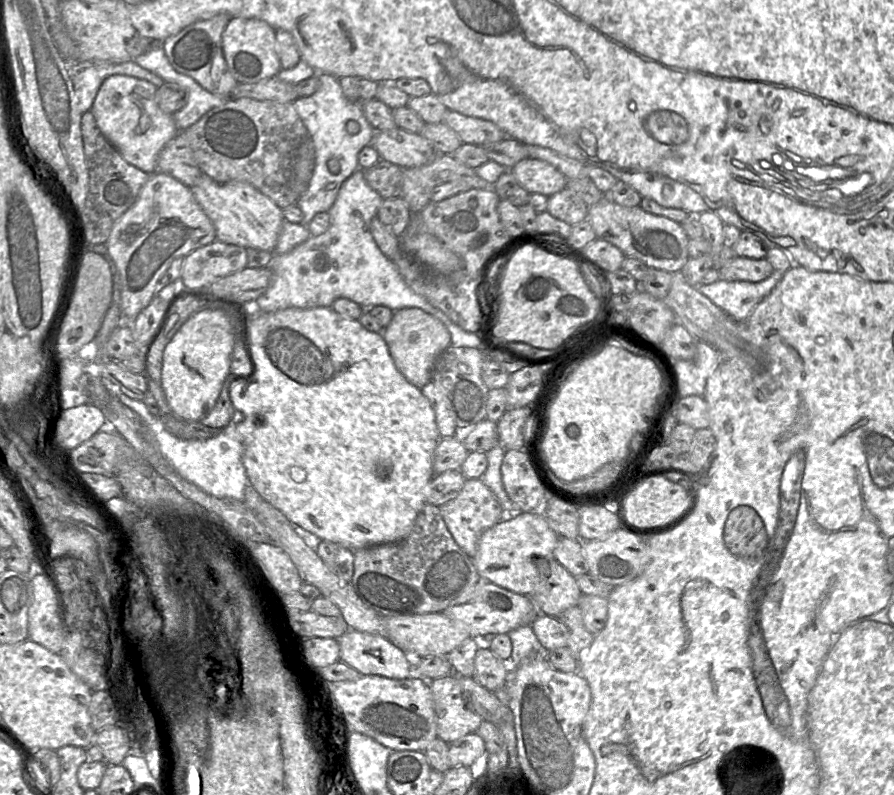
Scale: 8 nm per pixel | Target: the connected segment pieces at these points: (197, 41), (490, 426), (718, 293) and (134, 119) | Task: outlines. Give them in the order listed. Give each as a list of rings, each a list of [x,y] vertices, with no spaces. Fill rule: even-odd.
[[[220,13],[209,19],[196,21],[168,37],[162,44],[169,62],[176,71],[190,76],[208,92],[222,97],[230,97],[238,84],[227,65],[222,49],[222,34],[231,18],[234,17]]]
[[[483,419],[473,428],[459,428],[454,435],[461,438],[469,452],[487,452],[499,444],[497,422]]]
[[[774,269],[769,277],[759,282],[719,279],[712,284],[700,285],[698,289],[721,308],[733,323],[739,323],[738,320],[747,319],[754,308],[771,293],[785,272]]]
[[[122,74],[110,75],[101,84],[91,108],[106,139],[128,163],[149,174],[157,172],[159,153],[179,133],[173,114],[165,113],[156,103],[157,89],[147,80]]]

